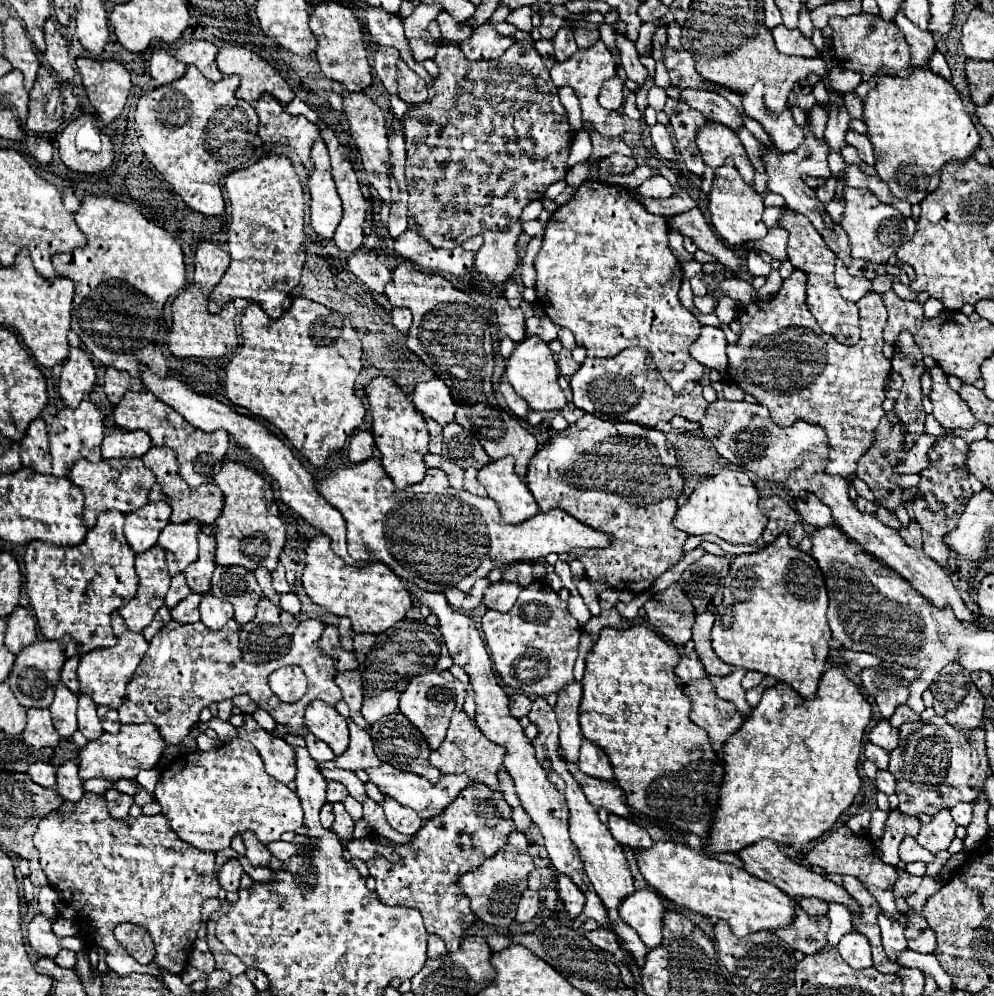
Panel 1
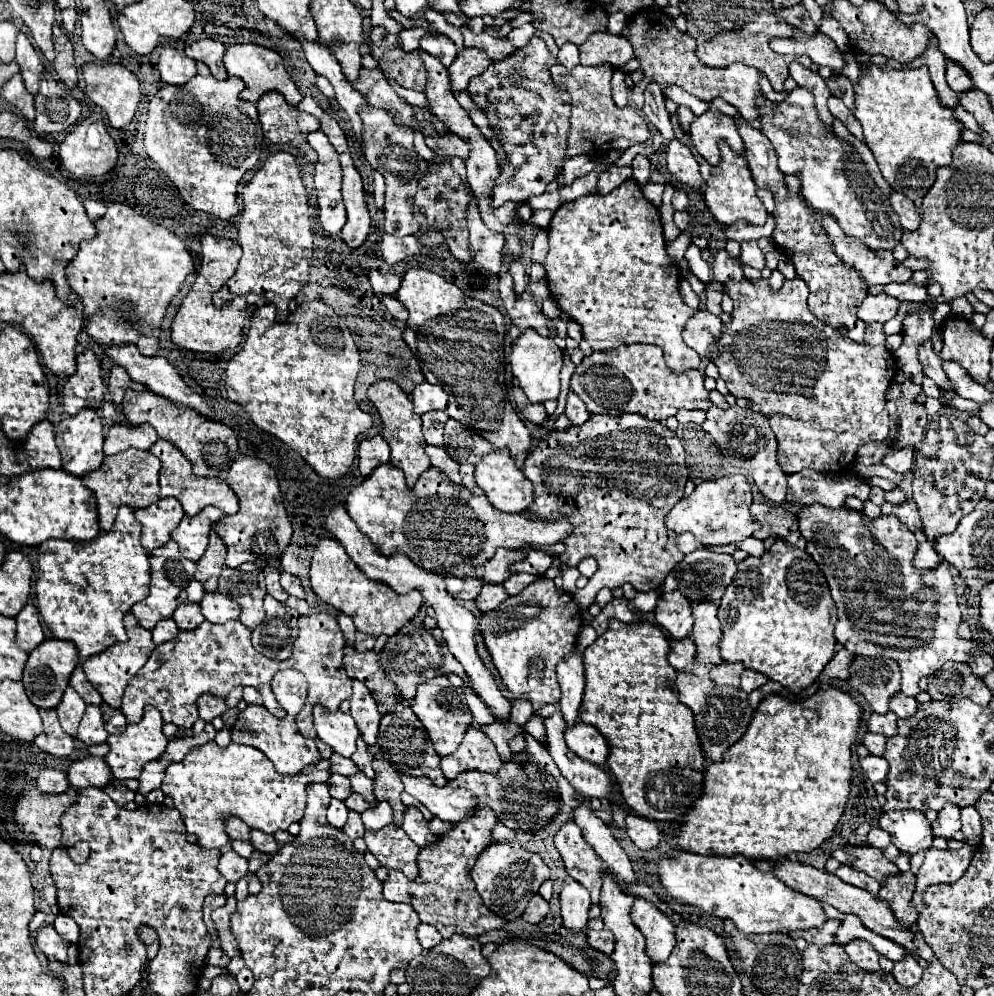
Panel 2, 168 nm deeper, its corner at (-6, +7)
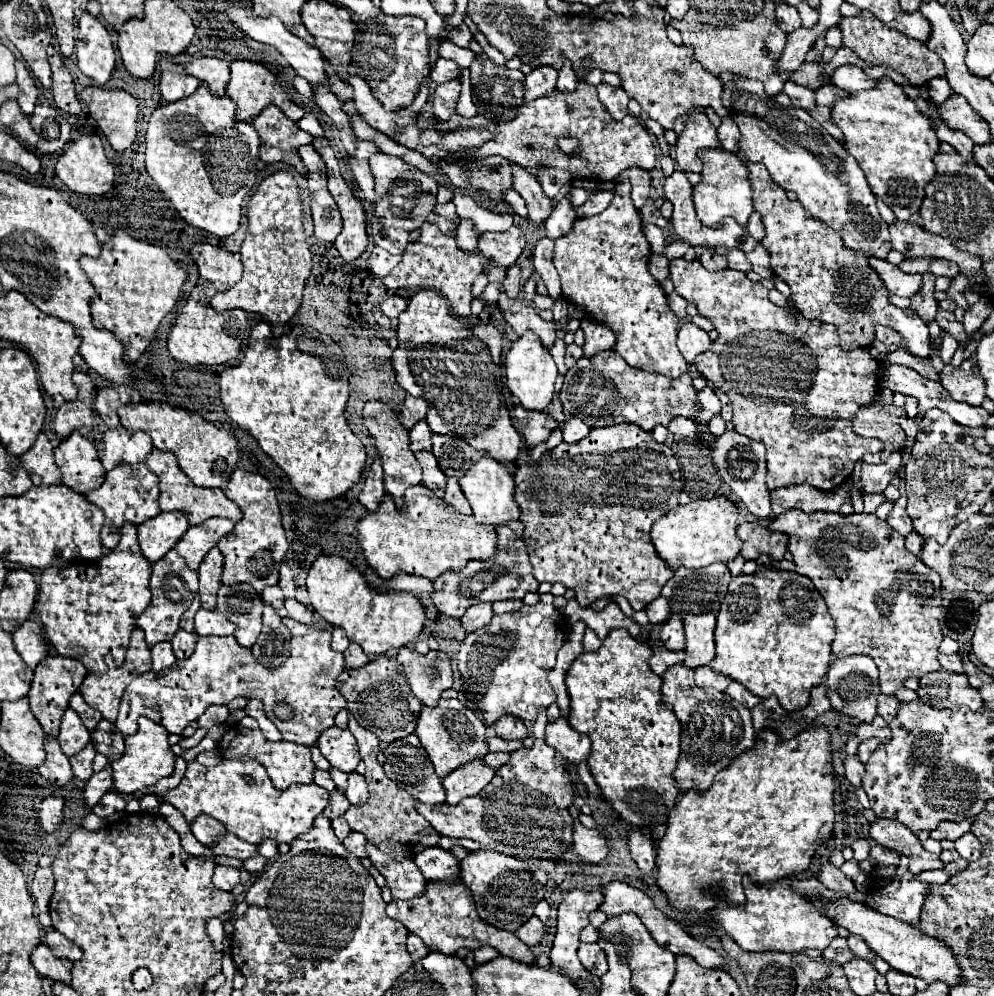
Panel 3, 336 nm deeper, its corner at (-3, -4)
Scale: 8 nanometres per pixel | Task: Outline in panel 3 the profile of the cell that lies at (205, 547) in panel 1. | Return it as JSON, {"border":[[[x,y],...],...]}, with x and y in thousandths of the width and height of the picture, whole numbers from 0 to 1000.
{"border":[[[215,549],[203,563],[199,575],[201,575],[201,601],[205,611],[215,611],[217,609],[217,595],[221,591],[221,577],[223,577],[223,567],[225,559],[219,549]]]}

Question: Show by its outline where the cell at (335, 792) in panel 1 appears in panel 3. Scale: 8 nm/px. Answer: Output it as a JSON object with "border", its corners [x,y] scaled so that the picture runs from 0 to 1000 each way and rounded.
{"border":[[[338,792],[338,794],[332,796],[332,804],[330,804],[328,812],[326,812],[326,818],[328,818],[330,822],[338,822],[338,820],[344,820],[344,818],[350,814],[350,810],[352,810],[352,804],[348,802],[346,796],[342,796],[342,794]]]}

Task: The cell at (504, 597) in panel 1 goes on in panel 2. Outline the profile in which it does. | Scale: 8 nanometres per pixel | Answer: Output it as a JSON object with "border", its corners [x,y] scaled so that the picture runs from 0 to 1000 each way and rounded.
{"border":[[[488,586],[486,592],[482,594],[482,598],[478,600],[478,606],[484,614],[492,614],[496,610],[500,610],[506,602],[510,602],[510,594],[508,590],[502,586],[502,588],[496,588],[496,586]]]}

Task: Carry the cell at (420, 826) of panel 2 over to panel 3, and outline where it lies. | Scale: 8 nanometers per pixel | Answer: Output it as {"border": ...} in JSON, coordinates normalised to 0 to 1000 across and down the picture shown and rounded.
{"border":[[[429,850],[429,854],[419,856],[416,864],[425,874],[425,879],[429,881],[429,885],[459,883],[463,879],[461,862],[445,850]]]}

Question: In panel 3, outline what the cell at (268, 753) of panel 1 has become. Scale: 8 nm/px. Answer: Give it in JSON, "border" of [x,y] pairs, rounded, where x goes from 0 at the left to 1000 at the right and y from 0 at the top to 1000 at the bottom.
{"border":[[[249,718],[243,724],[239,724],[231,734],[225,736],[225,740],[219,746],[219,754],[223,754],[223,758],[227,762],[229,760],[252,760],[252,762],[262,764],[268,770],[276,790],[280,790],[280,792],[288,792],[296,786],[314,786],[316,784],[318,768],[312,762],[312,752],[298,748],[298,746],[292,746],[292,744],[286,744],[286,742],[278,744],[278,746],[270,744],[266,740],[266,736],[262,734],[260,726]]]}

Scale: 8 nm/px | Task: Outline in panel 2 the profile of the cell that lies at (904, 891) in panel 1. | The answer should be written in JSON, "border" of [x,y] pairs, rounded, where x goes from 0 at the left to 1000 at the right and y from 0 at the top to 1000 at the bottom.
{"border":[[[919,876],[894,880],[894,884],[890,884],[890,888],[884,894],[884,902],[898,912],[898,918],[902,920],[906,930],[919,930],[923,926],[923,914],[916,910],[919,896],[921,896]]]}

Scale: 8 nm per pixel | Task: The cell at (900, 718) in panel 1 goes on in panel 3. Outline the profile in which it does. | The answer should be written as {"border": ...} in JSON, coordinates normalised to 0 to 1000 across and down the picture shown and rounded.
{"border":[[[885,696],[885,700],[883,700],[883,718],[887,718],[891,726],[895,726],[901,720],[905,708],[907,706],[901,700],[893,700],[893,698]]]}

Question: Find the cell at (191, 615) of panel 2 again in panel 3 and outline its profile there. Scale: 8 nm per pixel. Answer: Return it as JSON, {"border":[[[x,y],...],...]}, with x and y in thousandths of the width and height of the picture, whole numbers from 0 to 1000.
{"border":[[[179,632],[175,642],[173,642],[173,652],[175,652],[175,658],[179,662],[187,662],[193,658],[195,650],[197,650],[197,644],[199,644],[199,638],[193,634],[185,634],[185,632]]]}

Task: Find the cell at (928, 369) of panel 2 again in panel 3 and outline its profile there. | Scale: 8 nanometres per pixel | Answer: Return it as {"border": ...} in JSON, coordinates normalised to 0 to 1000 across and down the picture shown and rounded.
{"border":[[[753,162],[751,166],[759,192],[759,210],[767,216],[771,228],[767,246],[775,254],[777,272],[795,286],[795,300],[801,310],[811,320],[837,324],[845,336],[845,348],[849,352],[875,346],[879,340],[879,326],[885,324],[895,326],[907,336],[913,354],[934,360],[936,338],[932,324],[918,312],[903,310],[893,302],[893,292],[887,288],[879,270],[871,264],[871,256],[849,248],[843,234],[835,232],[835,228],[827,228],[821,220],[815,220],[805,202],[795,202],[791,192],[775,180],[775,174],[767,164]]]}

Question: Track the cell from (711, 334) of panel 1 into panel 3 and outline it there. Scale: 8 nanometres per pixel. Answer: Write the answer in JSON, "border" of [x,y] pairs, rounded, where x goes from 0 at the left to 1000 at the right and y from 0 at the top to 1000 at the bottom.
{"border":[[[696,322],[688,324],[682,332],[682,350],[688,356],[688,360],[692,364],[698,362],[700,356],[708,354],[714,350],[714,338],[710,332],[706,332],[702,326],[698,326]]]}

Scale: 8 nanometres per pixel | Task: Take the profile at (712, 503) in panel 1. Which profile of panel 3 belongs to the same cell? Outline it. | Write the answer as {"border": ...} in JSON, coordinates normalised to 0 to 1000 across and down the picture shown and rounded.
{"border":[[[724,497],[716,501],[698,501],[688,509],[672,513],[668,519],[662,521],[662,525],[656,527],[654,539],[662,557],[666,557],[666,561],[670,561],[672,567],[676,567],[678,571],[682,569],[702,571],[718,563],[732,565],[744,557],[746,541],[742,541],[740,529],[742,529],[742,509],[732,499]]]}

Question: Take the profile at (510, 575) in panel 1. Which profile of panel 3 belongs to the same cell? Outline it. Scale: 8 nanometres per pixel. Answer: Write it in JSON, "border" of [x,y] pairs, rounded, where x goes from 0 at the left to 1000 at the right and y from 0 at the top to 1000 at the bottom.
{"border":[[[509,601],[509,603],[499,603],[495,607],[497,615],[513,615],[513,613],[519,613],[521,609],[525,609],[525,603],[517,603],[517,601]]]}

